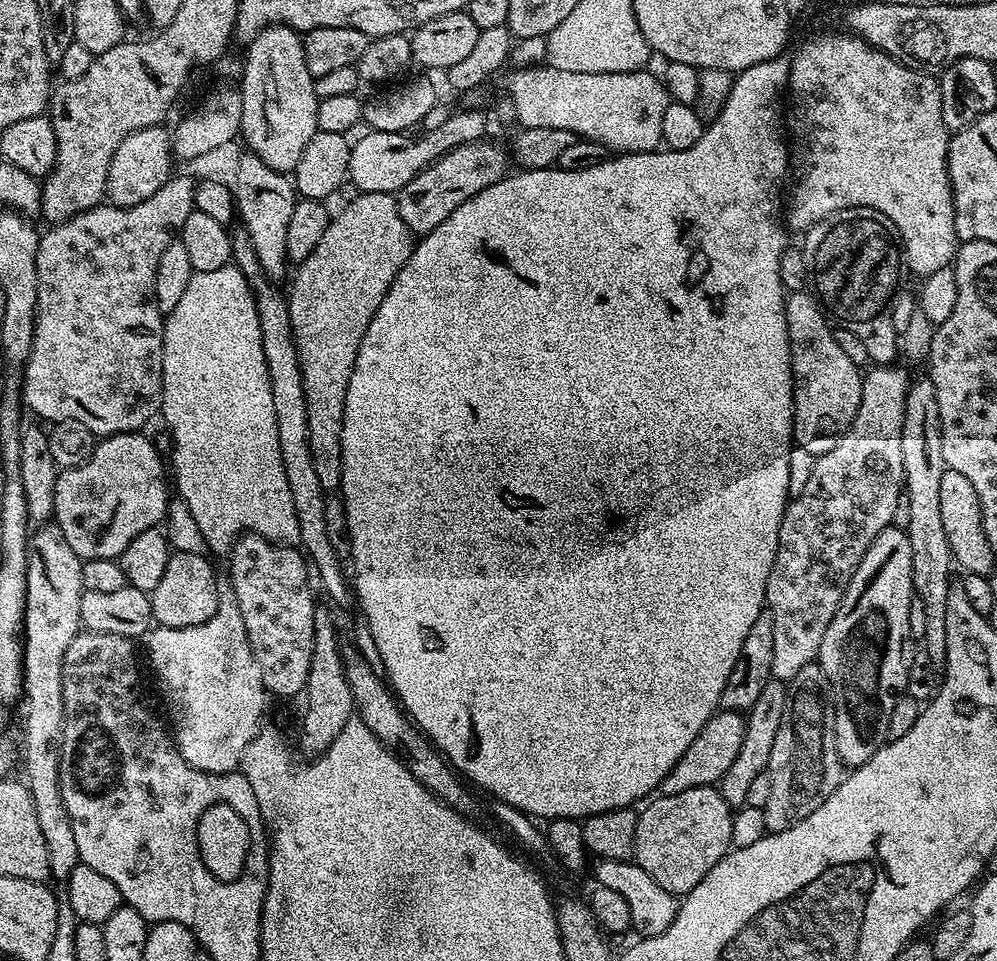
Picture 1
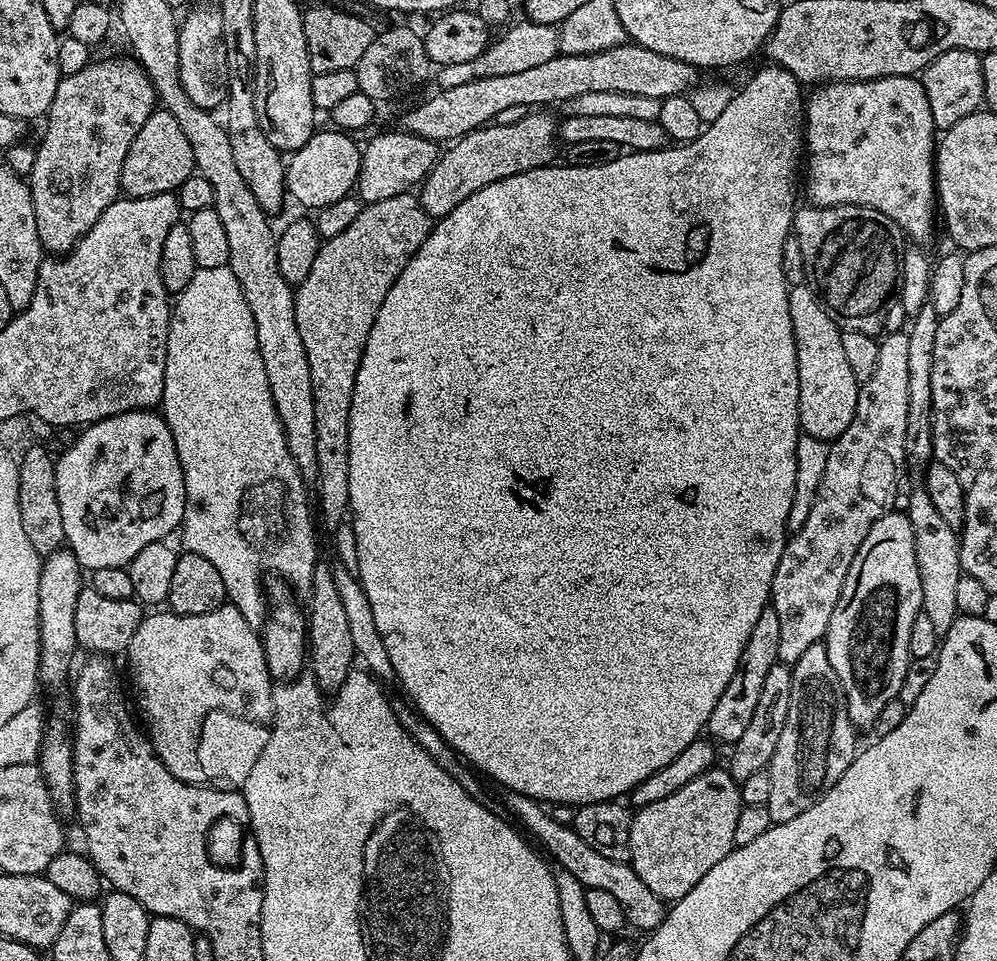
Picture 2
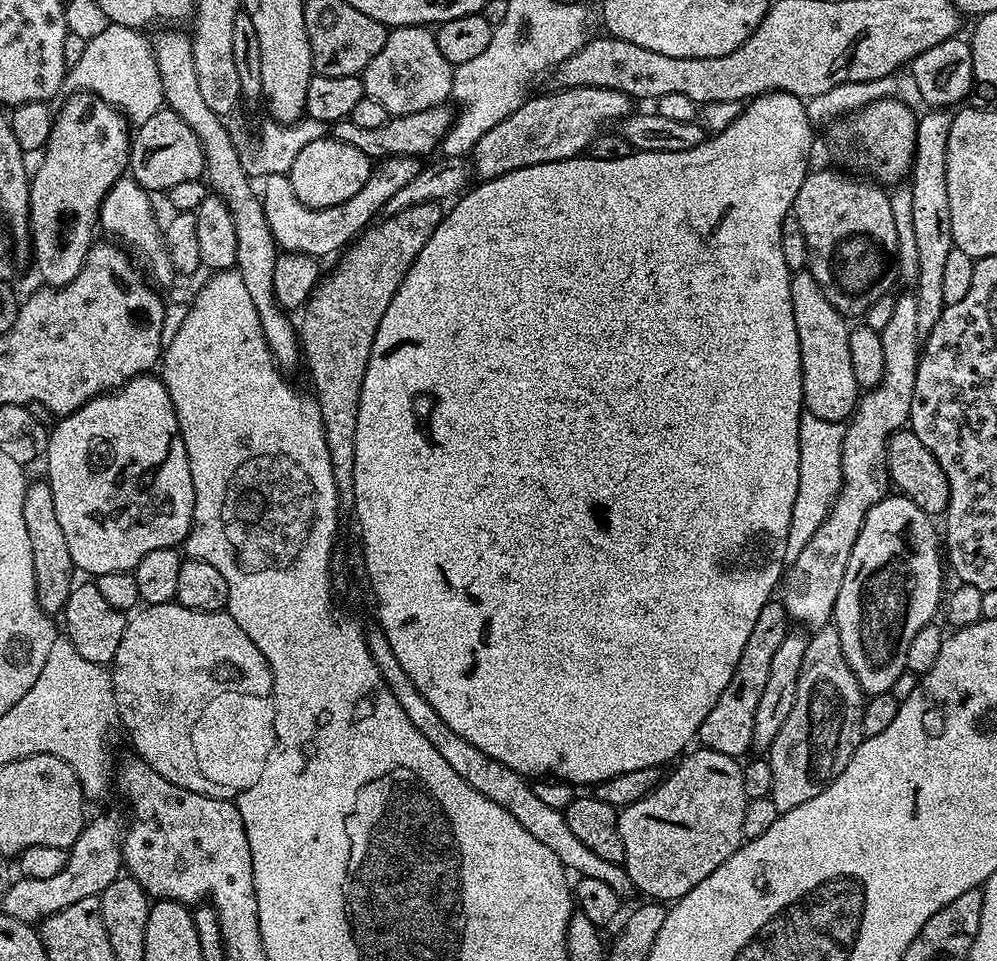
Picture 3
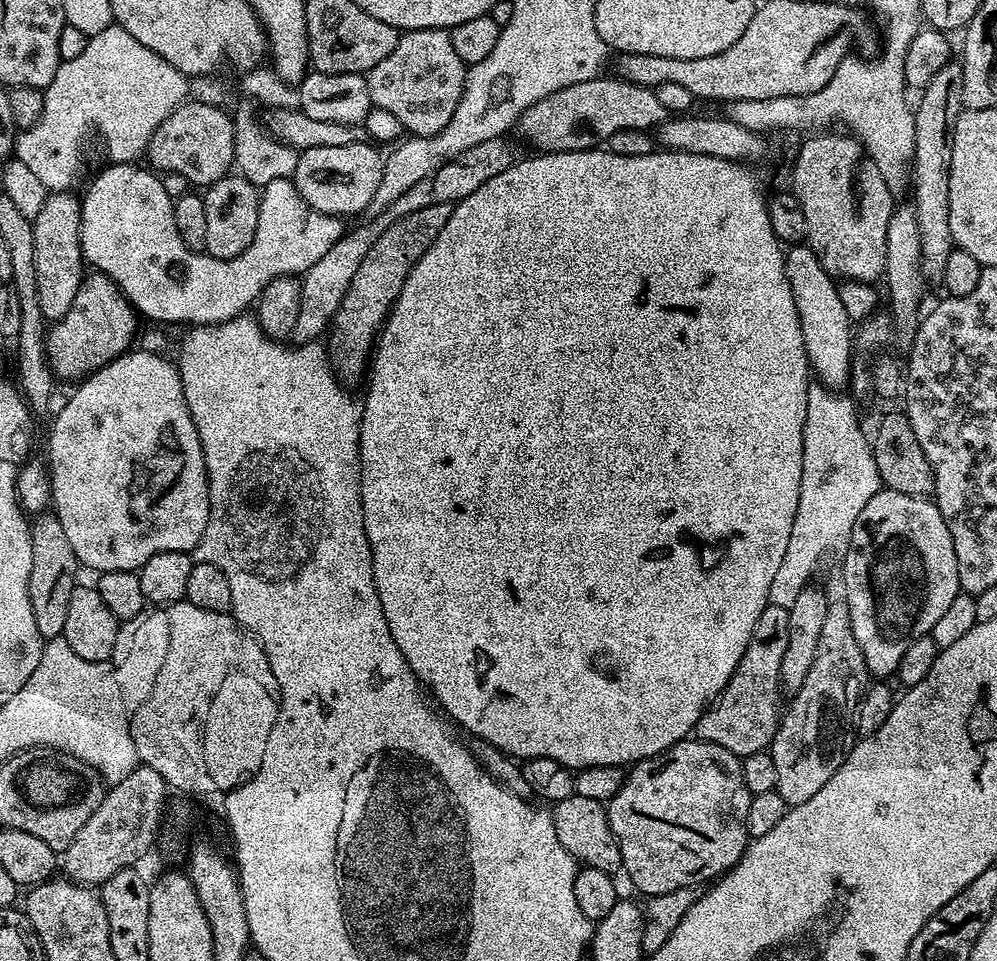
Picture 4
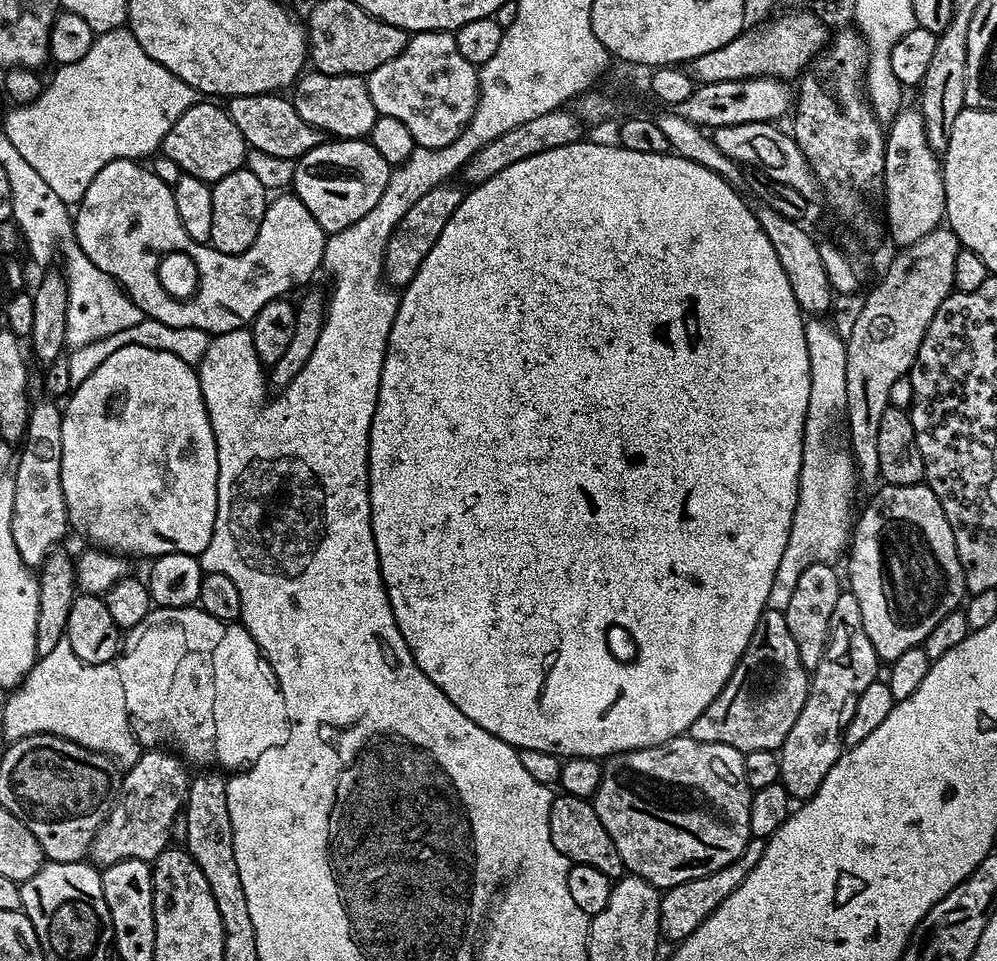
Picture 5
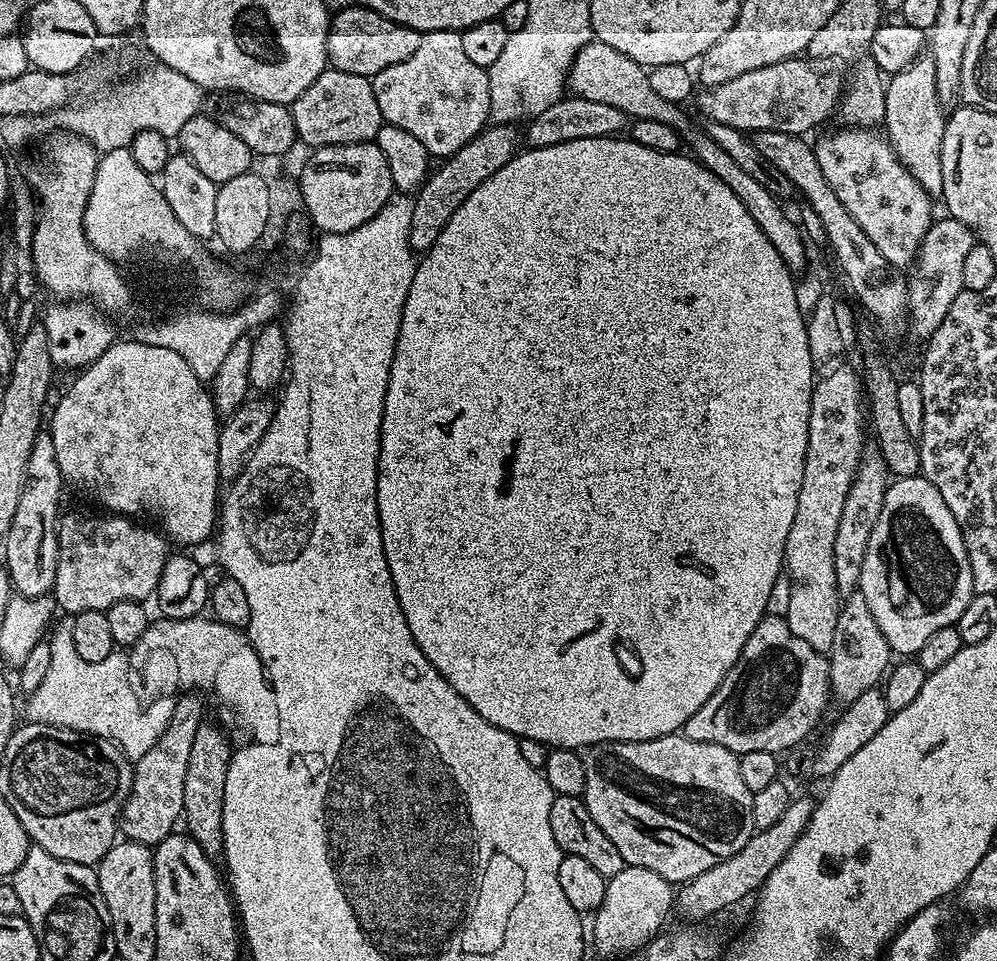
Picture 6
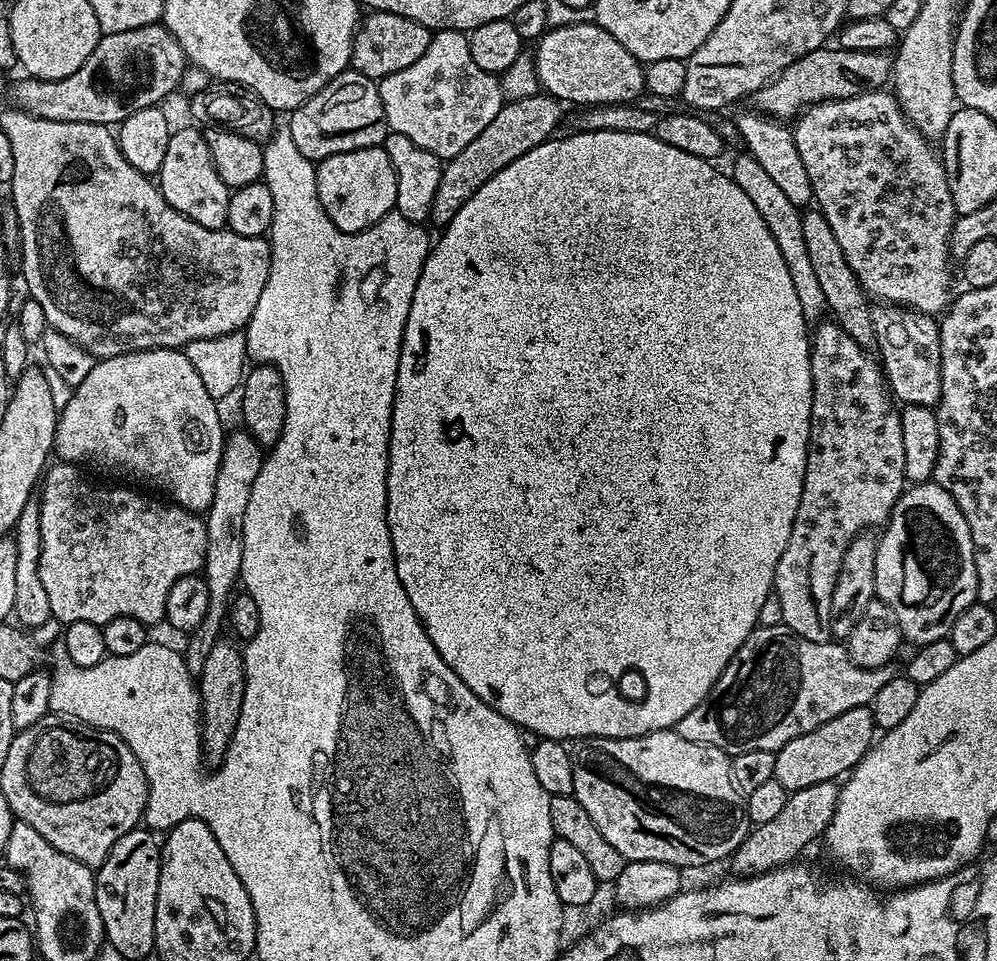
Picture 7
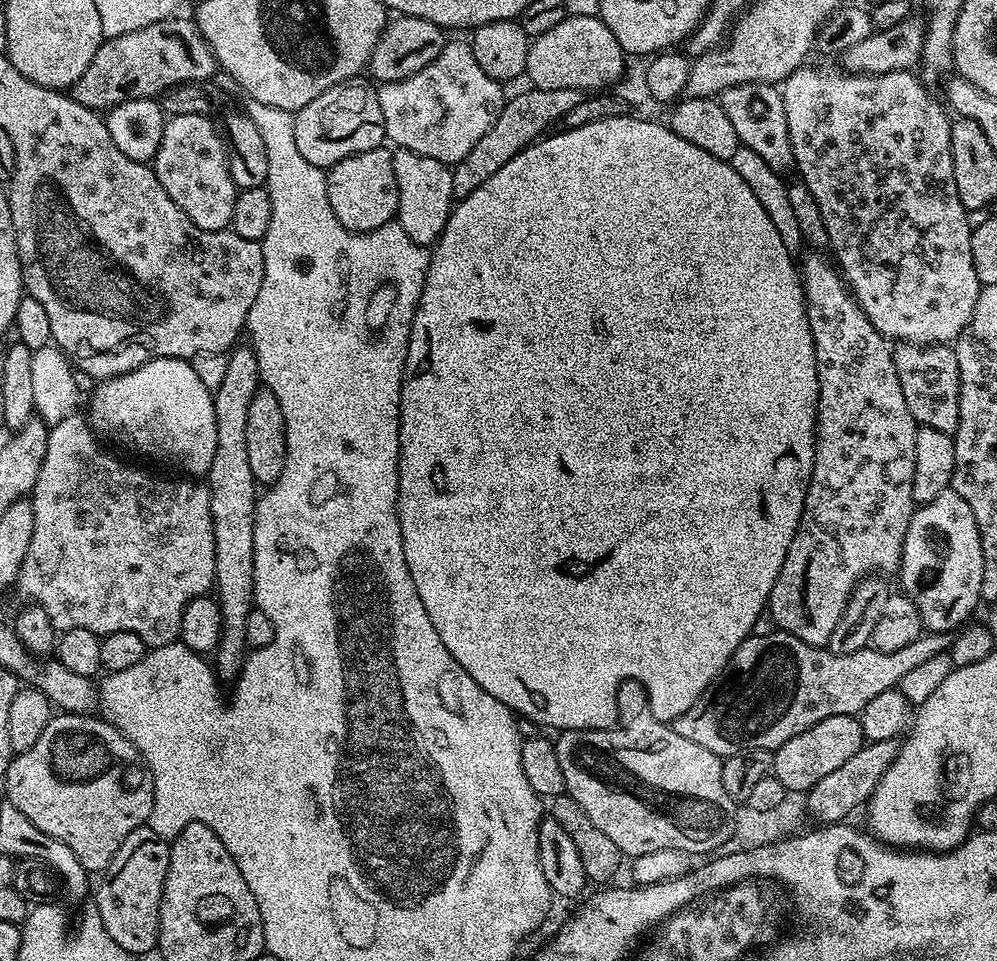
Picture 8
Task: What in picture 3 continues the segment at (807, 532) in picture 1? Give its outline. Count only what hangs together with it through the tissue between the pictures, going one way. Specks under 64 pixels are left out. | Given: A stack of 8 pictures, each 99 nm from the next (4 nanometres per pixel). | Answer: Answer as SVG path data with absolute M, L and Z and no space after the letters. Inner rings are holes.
M897 295L894 310L891 311L890 322L879 331L883 349L883 365L881 381L873 388L867 389L859 397L856 410L852 413L844 429L841 458L841 488L828 512L810 542L806 543L798 558L787 565L782 577L782 603L788 611L789 621L796 620L808 630L824 627L832 620L832 611L838 602L838 590L842 590L842 578L846 578L846 562L850 562L850 554L854 550L854 542L858 542L858 534L862 530L862 522L866 522L866 514L870 514L870 506L874 506L890 492L888 478L888 440L896 432L908 424L910 406L914 398L914 378L916 367L920 361L922 337L918 334L918 302L915 295Z

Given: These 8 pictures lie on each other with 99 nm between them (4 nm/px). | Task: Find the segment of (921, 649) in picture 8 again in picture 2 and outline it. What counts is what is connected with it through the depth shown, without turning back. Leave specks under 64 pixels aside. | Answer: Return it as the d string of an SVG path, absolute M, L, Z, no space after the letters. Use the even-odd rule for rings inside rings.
M770 606L766 607L762 610L762 614L758 614L754 630L750 630L750 638L742 650L742 658L738 658L738 670L734 670L734 678L730 678L726 690L722 690L722 698L718 698L718 703L708 719L706 732L713 741L721 740L725 746L731 746L738 742L738 738L742 738L755 708L758 707L758 698L762 695L766 673L769 672L770 666L774 666L780 659L778 637L778 614L774 614Z

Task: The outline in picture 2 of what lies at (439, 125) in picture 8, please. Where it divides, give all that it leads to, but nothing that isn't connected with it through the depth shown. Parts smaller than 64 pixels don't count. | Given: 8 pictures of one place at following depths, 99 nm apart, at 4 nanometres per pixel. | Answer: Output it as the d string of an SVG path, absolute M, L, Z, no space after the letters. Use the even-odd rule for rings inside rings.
M388 28L377 31L374 42L358 58L354 69L361 92L365 92L371 100L396 100L407 92L423 86L434 76L432 59L426 54L423 35L412 28Z

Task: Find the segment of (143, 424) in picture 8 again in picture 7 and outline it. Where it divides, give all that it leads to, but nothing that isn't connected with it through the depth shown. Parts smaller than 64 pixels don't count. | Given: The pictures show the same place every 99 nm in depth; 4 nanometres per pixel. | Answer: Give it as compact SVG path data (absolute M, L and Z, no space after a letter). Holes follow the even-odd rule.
M155 348L97 359L90 374L80 385L73 387L70 402L59 409L54 452L61 461L69 464L97 464L124 476L153 480L162 491L168 492L164 494L171 503L188 512L204 514L214 498L226 435L216 406L218 400L207 392L198 371L183 351Z

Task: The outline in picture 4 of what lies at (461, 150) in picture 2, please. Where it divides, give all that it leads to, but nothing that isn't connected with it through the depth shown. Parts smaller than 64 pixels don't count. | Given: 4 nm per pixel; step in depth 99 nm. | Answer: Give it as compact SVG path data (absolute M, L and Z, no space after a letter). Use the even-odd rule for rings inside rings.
M601 74L592 80L566 86L542 102L534 102L518 121L518 132L532 139L537 153L584 152L588 148L603 145L618 130L655 130L670 113L658 94L646 86L631 84L615 75Z

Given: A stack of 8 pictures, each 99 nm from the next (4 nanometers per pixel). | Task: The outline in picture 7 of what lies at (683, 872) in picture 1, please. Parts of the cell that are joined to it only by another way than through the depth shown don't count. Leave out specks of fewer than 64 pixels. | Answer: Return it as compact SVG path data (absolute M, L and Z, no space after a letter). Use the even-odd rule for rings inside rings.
M674 730L666 732L648 732L644 736L634 738L598 738L597 736L587 736L581 740L571 741L568 748L570 762L574 766L574 790L572 795L590 814L590 819L594 821L594 826L602 830L602 838L622 854L625 861L637 860L638 862L662 862L672 864L681 870L687 868L700 868L703 864L712 864L715 860L727 861L735 852L737 846L747 838L750 825L746 815L746 804L740 795L740 791L734 786L732 781L732 762L728 753L718 750L714 746L706 746L698 742L686 742Z

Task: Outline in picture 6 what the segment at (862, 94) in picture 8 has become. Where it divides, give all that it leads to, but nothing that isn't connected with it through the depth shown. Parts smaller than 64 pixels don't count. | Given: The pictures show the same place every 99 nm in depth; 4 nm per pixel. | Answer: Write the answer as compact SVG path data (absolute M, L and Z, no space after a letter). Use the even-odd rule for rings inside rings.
M840 126L837 132L822 137L818 142L815 141L814 147L823 177L829 182L830 189L834 190L842 206L850 210L850 218L854 218L854 222L862 226L866 238L870 238L870 242L878 246L878 254L882 254L882 258L886 258L888 264L897 270L907 269L915 261L922 246L922 238L926 238L926 232L932 225L934 200L926 190L922 190L922 186L918 186L914 174L910 174L910 170L902 166L887 135L876 128Z

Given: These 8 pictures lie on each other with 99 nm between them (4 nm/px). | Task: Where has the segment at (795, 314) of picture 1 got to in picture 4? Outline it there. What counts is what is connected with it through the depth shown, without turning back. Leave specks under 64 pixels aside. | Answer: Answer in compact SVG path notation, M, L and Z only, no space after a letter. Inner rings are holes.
M801 242L789 247L784 254L784 269L790 282L790 294L794 294L794 306L798 310L798 322L802 326L808 363L815 379L824 387L844 390L849 387L854 371L854 324L839 297L837 281L818 262L814 250Z

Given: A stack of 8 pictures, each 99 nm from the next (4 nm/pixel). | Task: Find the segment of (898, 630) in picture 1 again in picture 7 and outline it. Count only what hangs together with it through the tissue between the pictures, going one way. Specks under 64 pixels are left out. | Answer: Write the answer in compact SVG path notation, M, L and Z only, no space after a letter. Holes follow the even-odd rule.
M935 482L927 484L911 485L905 492L900 495L898 502L894 506L894 510L890 514L888 523L883 525L882 531L879 533L876 542L876 557L874 558L874 582L876 583L875 599L878 599L887 606L894 614L894 618L900 627L901 637L905 641L908 640L912 646L929 644L935 640L943 640L951 633L954 626L954 618L958 618L958 614L962 614L962 610L966 610L966 606L977 603L976 587L978 586L978 574L974 566L974 542L970 538L970 526L966 526L966 518L962 514L962 510L958 510L958 502L954 502L954 498L946 490L942 490L942 486Z

